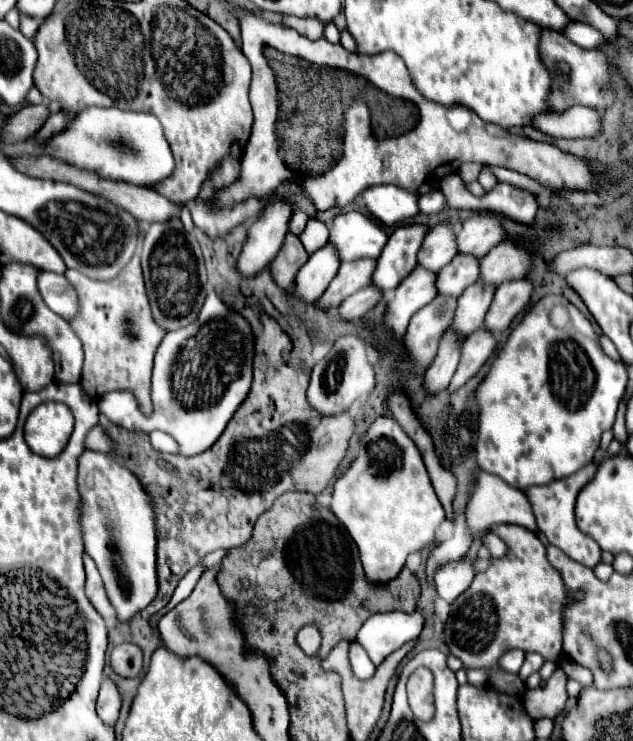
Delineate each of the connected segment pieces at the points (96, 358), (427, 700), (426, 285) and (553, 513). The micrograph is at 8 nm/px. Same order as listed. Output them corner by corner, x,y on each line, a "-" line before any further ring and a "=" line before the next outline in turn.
135,255
131,263
115,279
109,281
89,279
73,269
67,269
65,277
77,289
81,301
79,315
71,321
73,331
81,339
85,351
81,387
95,399
113,389
129,389
139,399
141,411
151,413
149,377
153,355
165,333
153,325
139,257
=
425,667
417,669
407,683
411,711
421,721
429,721
434,715
433,684
434,677
=
417,265
395,289
393,301
389,301
385,325
395,337
403,337
409,325
409,319
437,295
437,273
=
591,461
589,465
585,465
581,471
577,471
571,477
551,481
549,485
543,485
543,487
527,487
523,491
527,495
527,499
529,499
529,503
531,503
533,515
537,519
537,527
547,537
547,541
551,545
559,547
573,561
577,561
577,563
581,563
585,567
591,567
591,569
601,561
601,549
593,539
589,539
585,533
579,531
579,527
575,523
573,509
575,509
575,501
577,501
579,491
595,477
595,471
597,471
597,463

